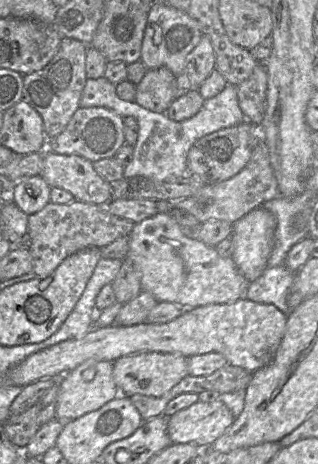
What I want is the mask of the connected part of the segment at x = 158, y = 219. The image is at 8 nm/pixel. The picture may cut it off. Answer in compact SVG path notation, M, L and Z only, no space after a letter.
M169 213L156 214L134 225L128 235L127 254L141 273L141 290L150 293L158 302L169 302L183 309L205 305L231 304L245 298L250 282L239 272L231 257L220 256L215 247L198 239L189 239L181 232L181 226Z

